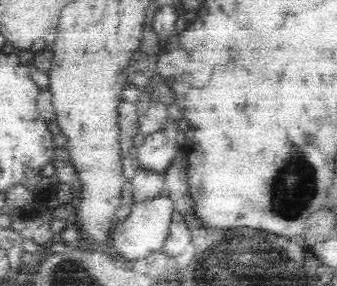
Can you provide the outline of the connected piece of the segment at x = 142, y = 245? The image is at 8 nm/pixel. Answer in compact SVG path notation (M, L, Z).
M163 192L160 197L134 203L130 208L130 214L122 222L116 222L112 228L108 246L120 259L132 263L162 251L170 232L170 220L175 212L175 206L168 198L168 194Z

